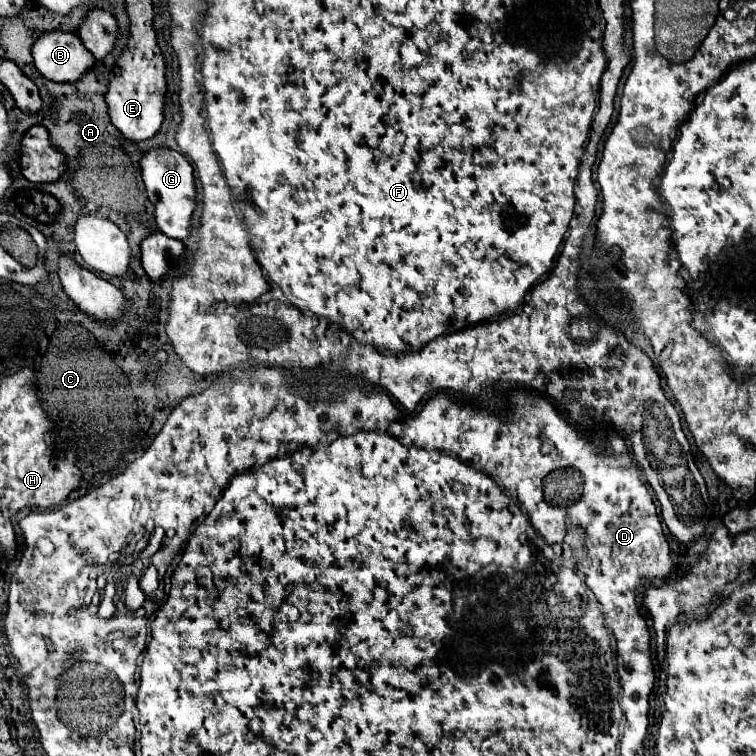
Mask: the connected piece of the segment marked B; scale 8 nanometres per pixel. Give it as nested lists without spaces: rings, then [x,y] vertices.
[[[56,30],[42,34],[34,42],[32,58],[44,78],[70,84],[78,82],[96,62],[76,34]]]

